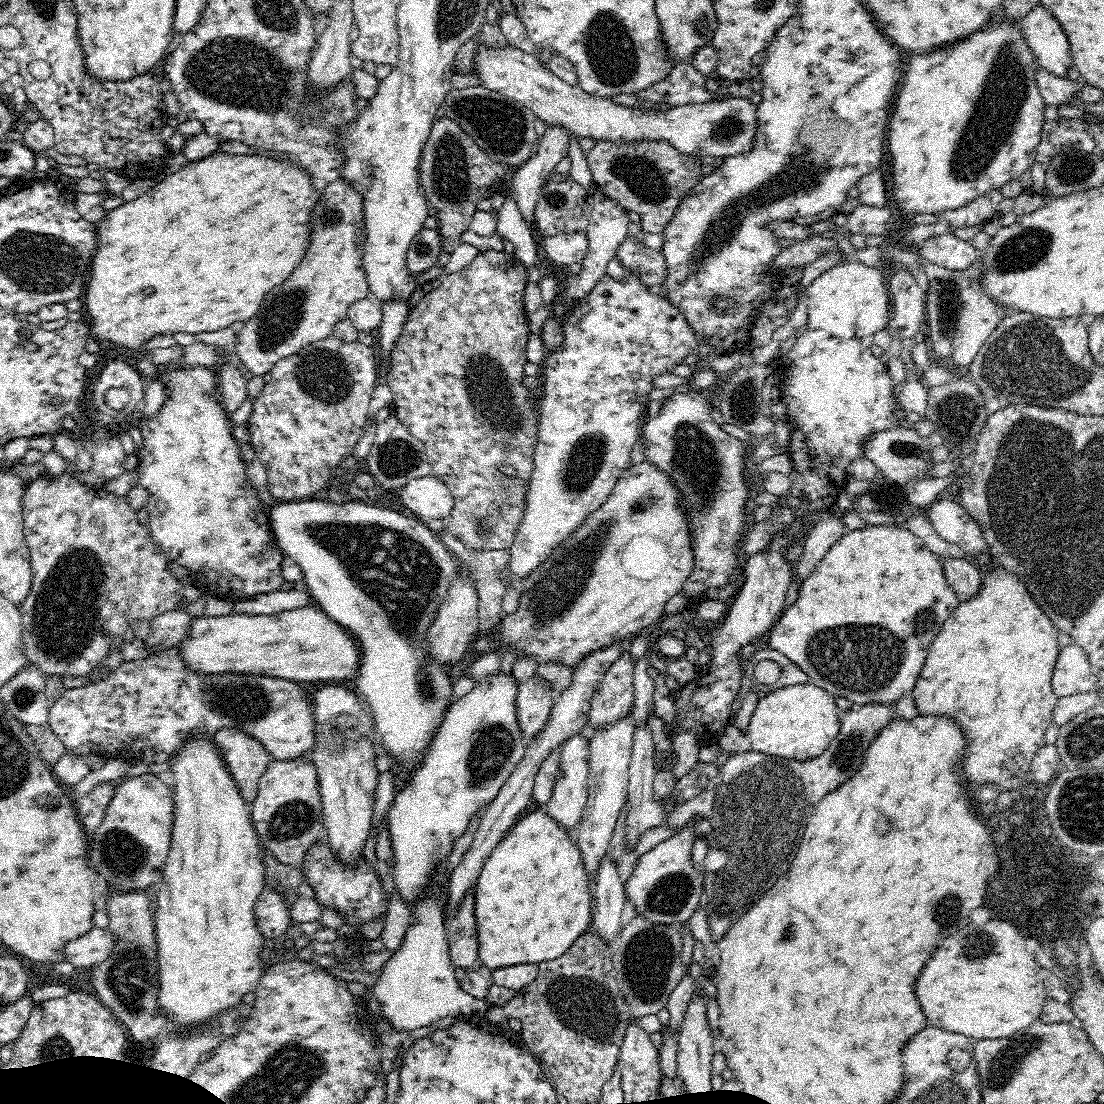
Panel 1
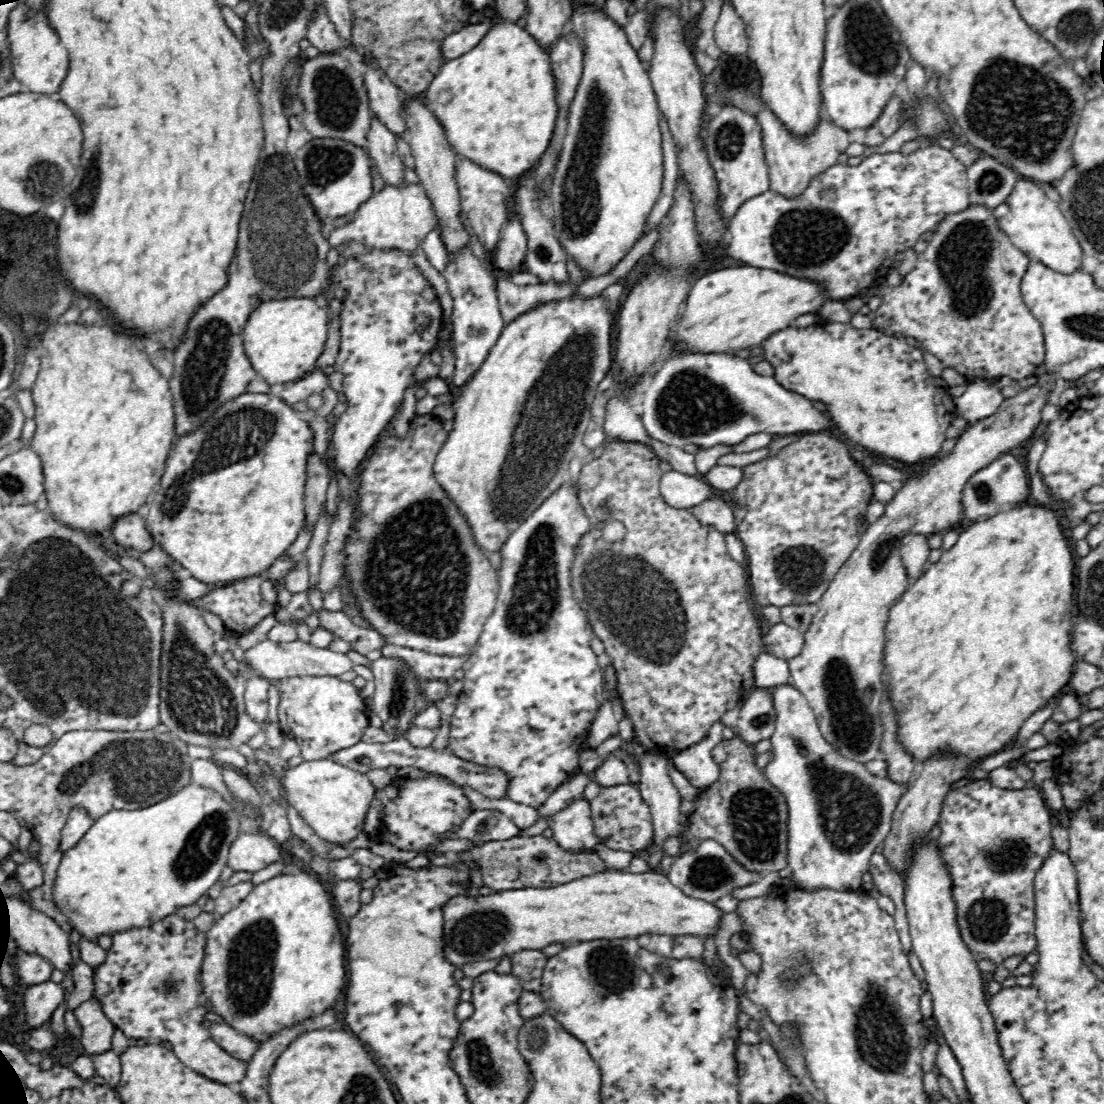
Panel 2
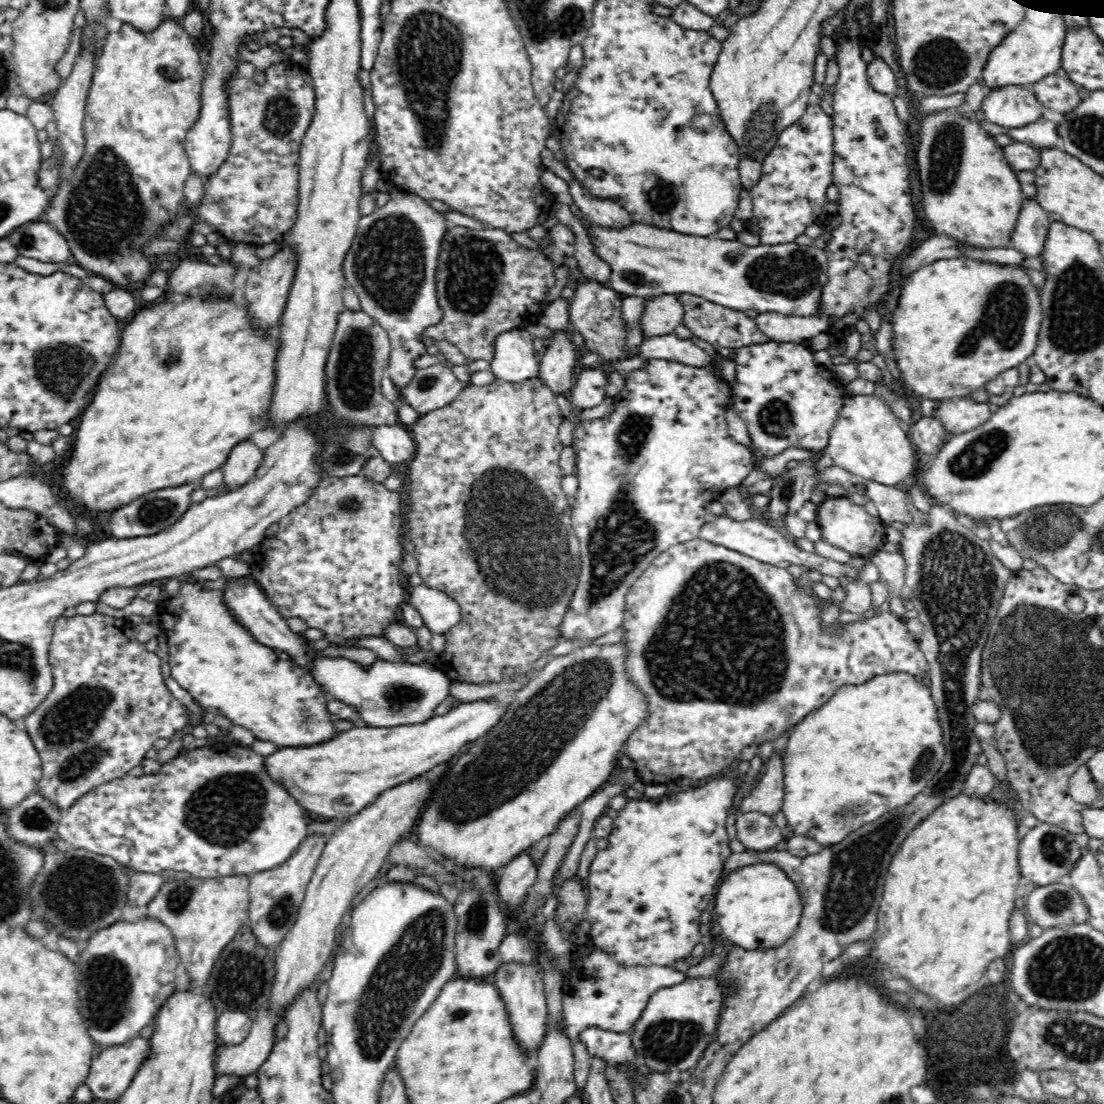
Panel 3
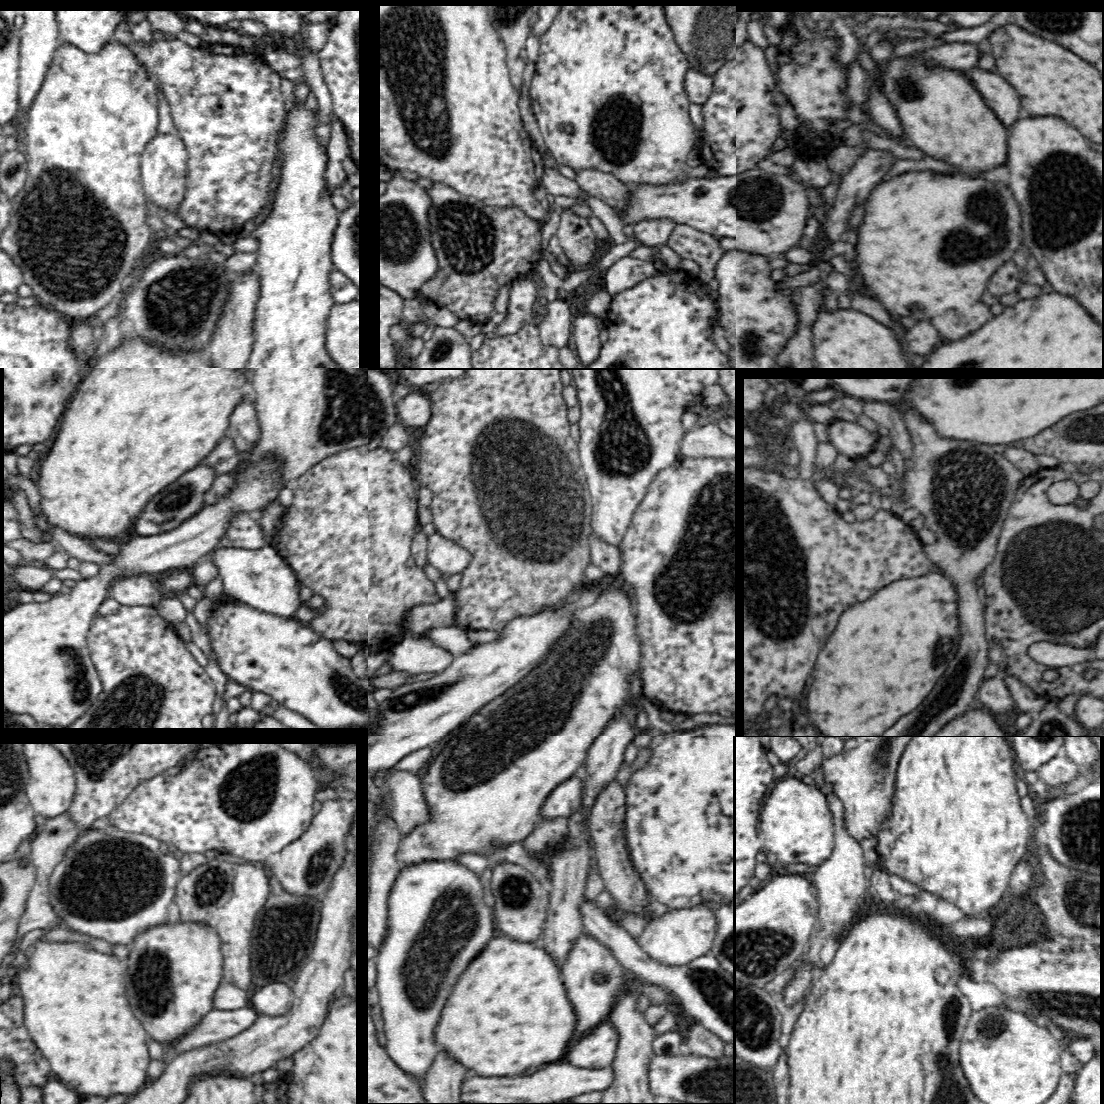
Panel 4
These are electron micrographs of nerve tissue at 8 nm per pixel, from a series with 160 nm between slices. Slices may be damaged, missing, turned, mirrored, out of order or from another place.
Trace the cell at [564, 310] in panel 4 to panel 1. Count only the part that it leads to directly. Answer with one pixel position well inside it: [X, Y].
[527, 185]

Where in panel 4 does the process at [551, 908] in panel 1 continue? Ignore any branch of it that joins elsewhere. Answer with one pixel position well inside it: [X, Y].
[509, 1016]

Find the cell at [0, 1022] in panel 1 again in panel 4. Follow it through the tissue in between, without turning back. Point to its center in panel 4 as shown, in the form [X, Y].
[60, 1100]

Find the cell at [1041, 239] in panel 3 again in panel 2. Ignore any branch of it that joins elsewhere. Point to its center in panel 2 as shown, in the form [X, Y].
[238, 1046]

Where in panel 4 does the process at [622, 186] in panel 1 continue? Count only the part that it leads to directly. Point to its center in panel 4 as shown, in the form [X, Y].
[688, 243]

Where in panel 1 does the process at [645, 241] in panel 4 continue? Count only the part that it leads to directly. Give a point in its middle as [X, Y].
[608, 225]

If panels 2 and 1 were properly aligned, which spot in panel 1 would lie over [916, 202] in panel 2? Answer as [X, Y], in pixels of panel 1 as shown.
[99, 705]

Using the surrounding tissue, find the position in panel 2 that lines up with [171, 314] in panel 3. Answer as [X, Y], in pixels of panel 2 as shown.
[1036, 691]

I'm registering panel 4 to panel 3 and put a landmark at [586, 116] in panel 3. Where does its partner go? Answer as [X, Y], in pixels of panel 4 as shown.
[554, 77]

